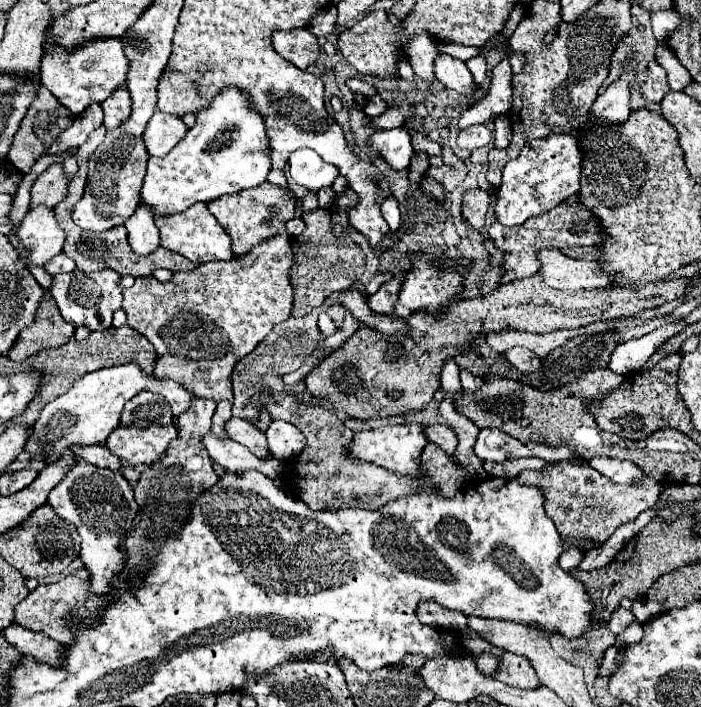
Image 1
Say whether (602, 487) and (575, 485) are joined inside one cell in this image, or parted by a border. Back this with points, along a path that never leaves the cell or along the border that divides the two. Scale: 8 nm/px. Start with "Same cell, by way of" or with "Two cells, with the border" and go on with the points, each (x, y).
Same cell, by way of (589, 489), (581, 485)

